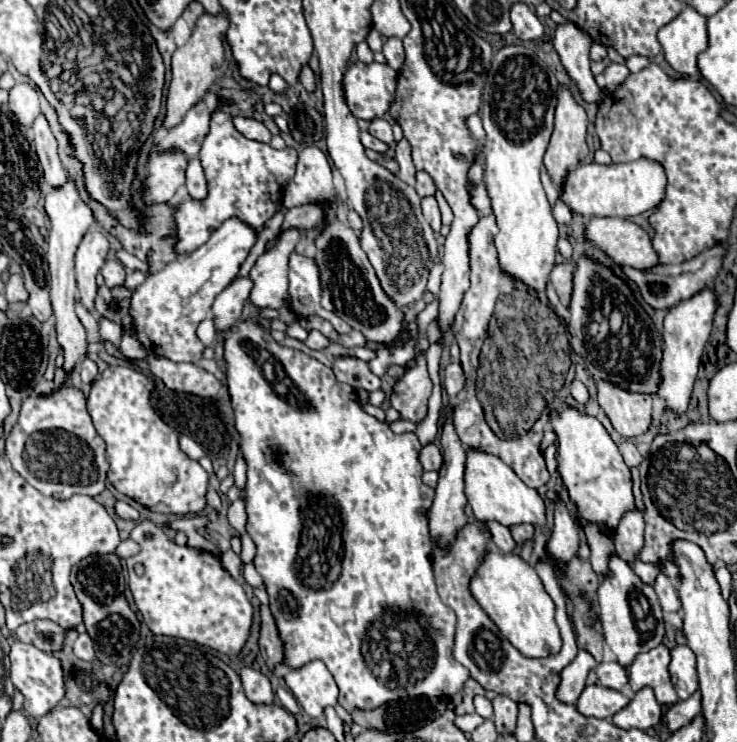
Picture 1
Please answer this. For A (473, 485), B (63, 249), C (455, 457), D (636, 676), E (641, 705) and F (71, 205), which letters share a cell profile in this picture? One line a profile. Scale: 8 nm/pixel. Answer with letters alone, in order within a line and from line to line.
A
B F
C
D
E

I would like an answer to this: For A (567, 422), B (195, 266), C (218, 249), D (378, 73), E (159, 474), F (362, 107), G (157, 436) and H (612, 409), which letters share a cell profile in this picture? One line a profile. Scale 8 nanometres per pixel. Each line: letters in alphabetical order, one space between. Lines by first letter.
A
B C
D F
E G
H

